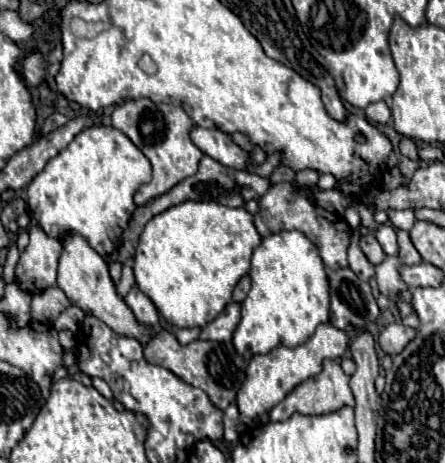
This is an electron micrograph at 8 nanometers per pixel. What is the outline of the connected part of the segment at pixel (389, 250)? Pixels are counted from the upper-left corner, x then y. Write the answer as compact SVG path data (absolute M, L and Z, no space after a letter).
M378 225L376 229L376 239L382 245L386 255L398 255L398 245L396 245L396 231L394 227L388 225Z

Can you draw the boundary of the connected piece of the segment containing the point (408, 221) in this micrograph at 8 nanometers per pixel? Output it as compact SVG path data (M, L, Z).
M406 209L406 211L394 211L394 215L392 215L392 225L396 227L396 229L410 229L412 225L414 225L414 213L410 211L410 209Z

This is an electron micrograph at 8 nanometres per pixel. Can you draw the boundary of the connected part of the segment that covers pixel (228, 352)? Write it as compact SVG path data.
M162 331L156 337L152 337L150 343L144 347L144 355L150 363L170 369L188 385L204 389L210 401L220 409L226 409L230 403L236 401L236 393L240 391L240 385L244 383L248 369L248 361L240 353L236 353L232 345L200 341L200 339L192 341L190 345L180 345L176 337L168 331Z

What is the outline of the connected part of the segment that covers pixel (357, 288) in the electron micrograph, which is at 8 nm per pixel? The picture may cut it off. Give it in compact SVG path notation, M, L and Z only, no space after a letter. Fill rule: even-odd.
M336 269L328 275L330 281L330 323L338 329L346 325L368 325L380 309L366 281L358 279L352 269Z

